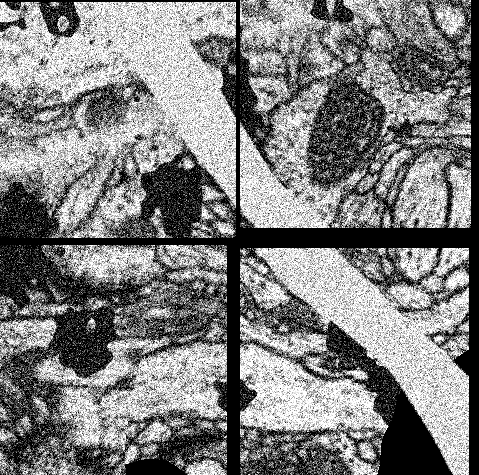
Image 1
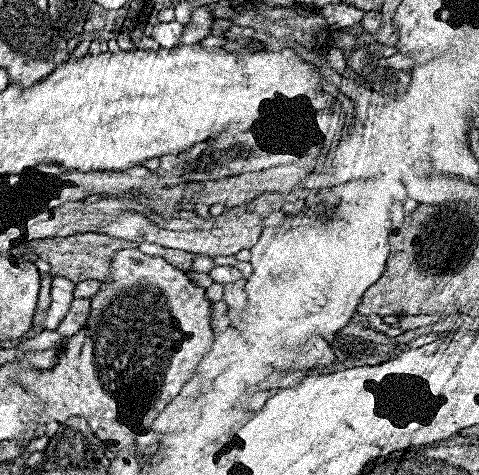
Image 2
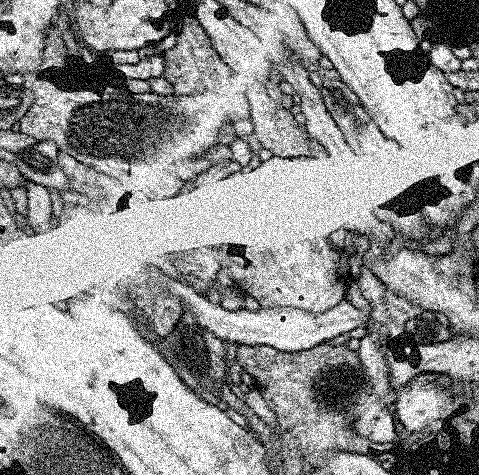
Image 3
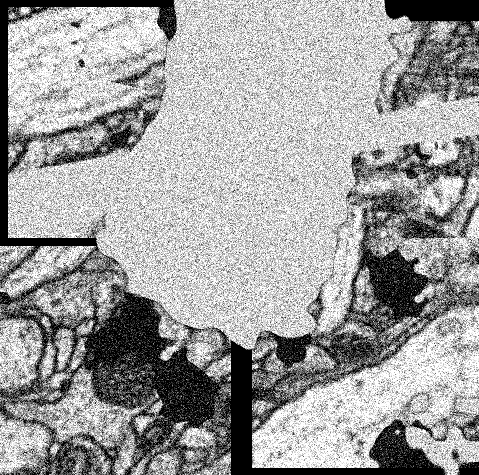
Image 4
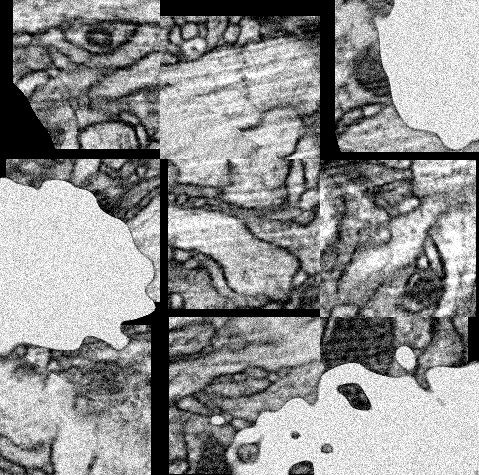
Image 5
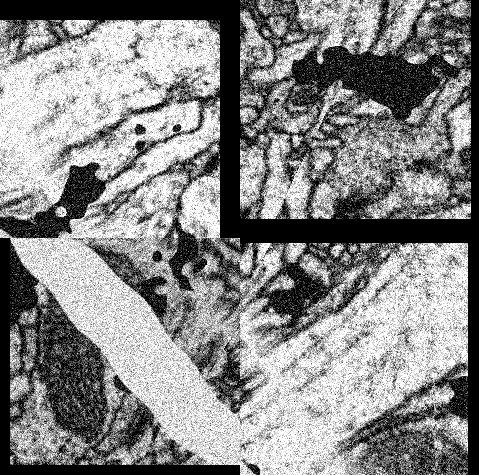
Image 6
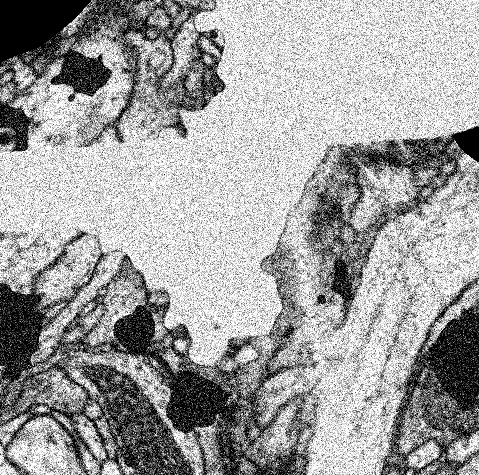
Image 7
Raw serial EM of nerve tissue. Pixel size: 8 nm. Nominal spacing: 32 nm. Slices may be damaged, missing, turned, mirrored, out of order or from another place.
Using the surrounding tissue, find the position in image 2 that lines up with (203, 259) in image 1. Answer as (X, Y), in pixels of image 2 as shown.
(215, 235)

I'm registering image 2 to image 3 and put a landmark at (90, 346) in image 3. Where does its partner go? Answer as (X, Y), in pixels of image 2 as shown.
(320, 409)

